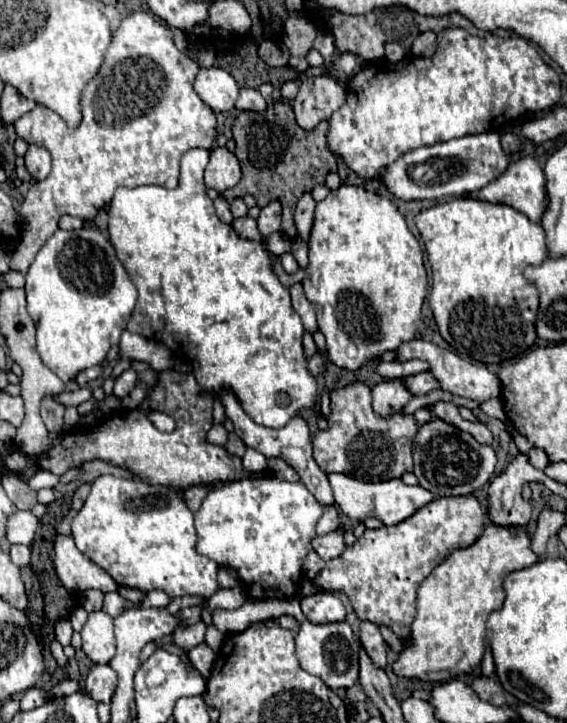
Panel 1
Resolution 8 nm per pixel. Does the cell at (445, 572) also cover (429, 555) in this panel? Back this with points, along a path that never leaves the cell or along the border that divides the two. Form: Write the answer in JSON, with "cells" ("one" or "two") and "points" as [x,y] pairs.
{"cells":"two","points":[[415,618],[417,615],[417,592],[420,583],[426,577],[429,577],[430,573],[456,549],[472,545],[482,532]]}

